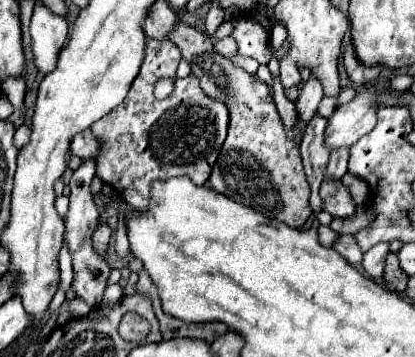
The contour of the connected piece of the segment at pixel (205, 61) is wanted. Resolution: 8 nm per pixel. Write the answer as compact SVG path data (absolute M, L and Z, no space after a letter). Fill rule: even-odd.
M182 21L174 27L174 33L170 33L170 41L178 45L178 49L182 51L182 59L186 59L192 65L192 73L198 75L204 93L210 95L212 99L224 101L230 111L228 135L222 145L220 157L214 163L208 185L214 191L226 195L228 199L264 213L268 219L282 221L290 227L300 229L312 215L308 205L310 185L304 175L300 145L298 145L298 135L304 129L296 119L294 103L288 101L284 95L280 77L278 75L272 77L272 89L274 89L272 97L270 85L260 81L256 75L250 75L244 69L236 67L232 61L224 59L222 55L218 55L214 47L208 45L210 37L206 33Z

